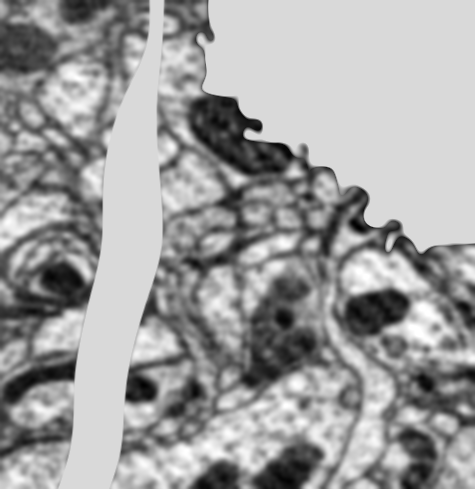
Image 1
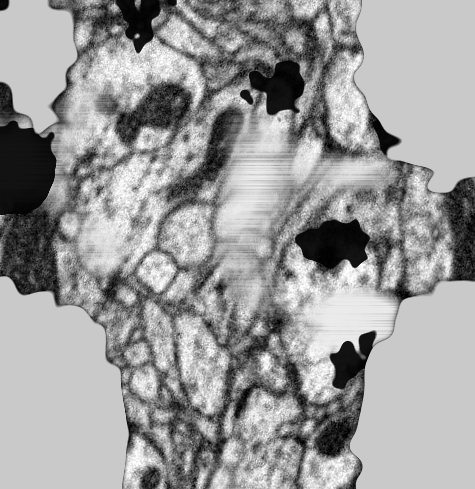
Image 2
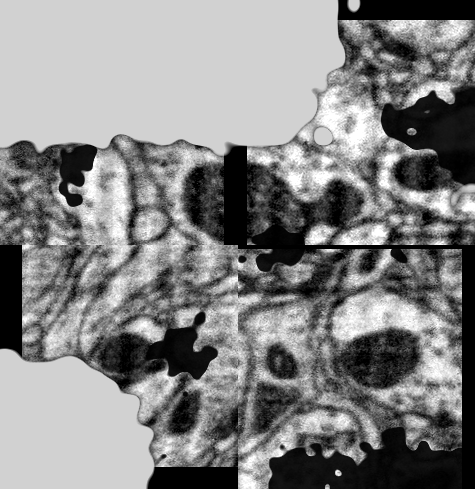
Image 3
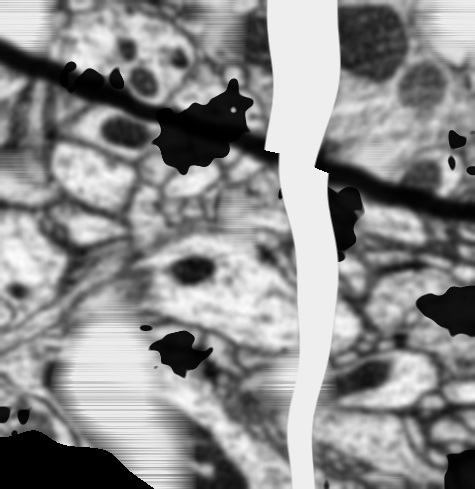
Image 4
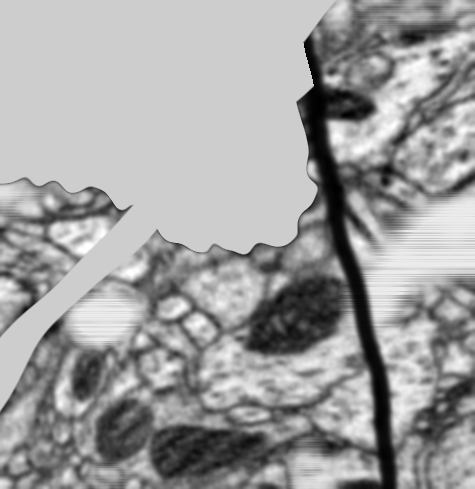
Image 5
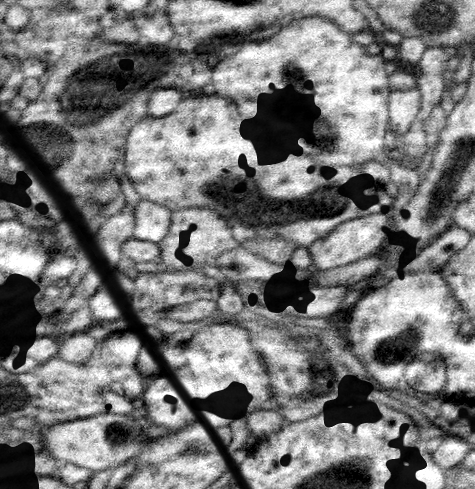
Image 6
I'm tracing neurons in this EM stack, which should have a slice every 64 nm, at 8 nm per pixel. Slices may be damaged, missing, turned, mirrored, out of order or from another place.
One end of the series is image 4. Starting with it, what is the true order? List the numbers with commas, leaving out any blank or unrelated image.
4, 2, 6, 5, 1, 3

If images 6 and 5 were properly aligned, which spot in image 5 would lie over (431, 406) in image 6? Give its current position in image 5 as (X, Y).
(370, 44)

